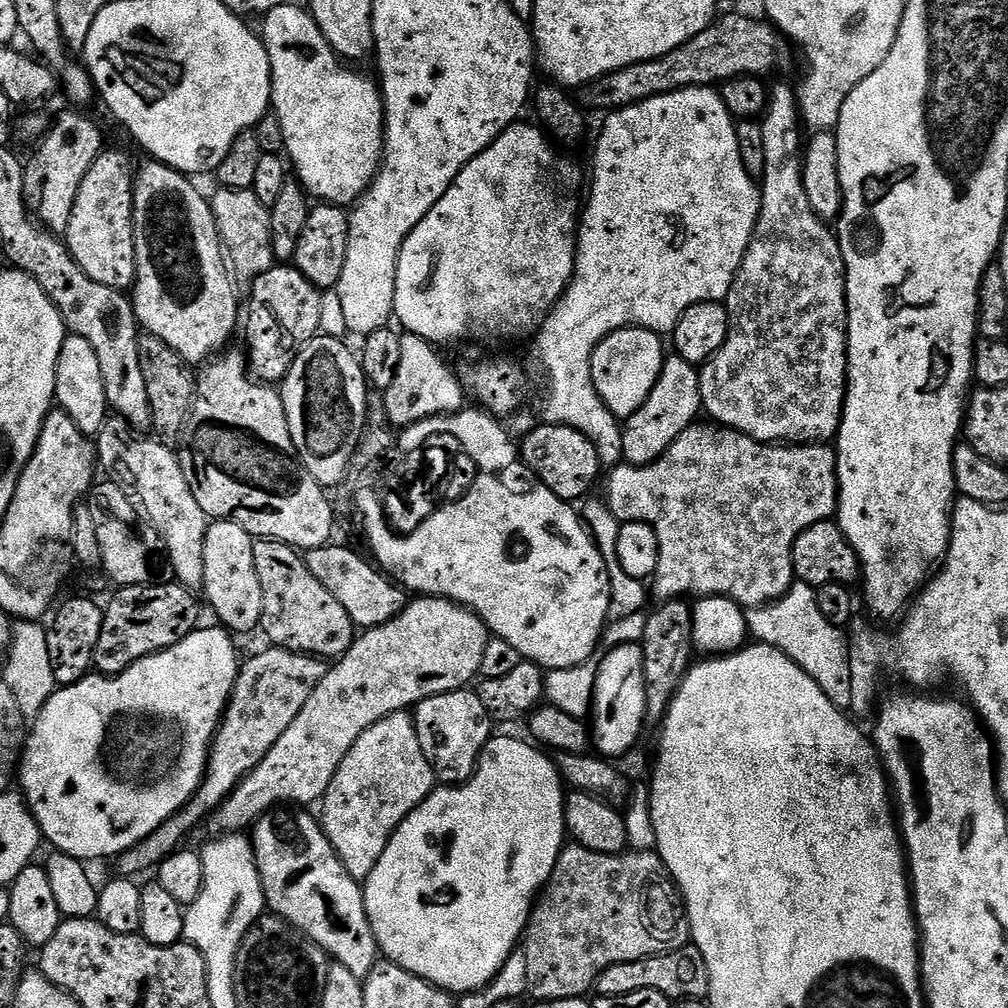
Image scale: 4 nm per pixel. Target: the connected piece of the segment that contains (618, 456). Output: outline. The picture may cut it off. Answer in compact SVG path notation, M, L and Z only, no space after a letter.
M715 87L684 88L681 92L671 92L655 96L632 104L629 108L617 108L607 113L608 121L596 140L596 153L592 156L592 193L588 196L588 204L583 205L582 215L578 220L576 234L576 269L572 281L564 295L554 305L551 312L544 317L543 324L535 333L536 360L548 379L548 401L544 404L543 419L550 424L565 424L590 438L598 450L601 465L615 466L624 460L622 438L624 429L621 421L602 402L596 389L592 387L592 355L598 345L607 336L614 334L620 328L650 328L653 330L671 330L678 326L682 314L690 310L698 302L724 302L727 301L728 291L742 266L742 258L752 241L752 235L758 222L760 213L760 189L757 181L744 169L740 157L740 147L736 137L737 121L731 112L722 106L722 96Z

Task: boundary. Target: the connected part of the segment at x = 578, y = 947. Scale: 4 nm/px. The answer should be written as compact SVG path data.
M575 842L569 843L560 852L558 862L550 874L547 884L544 885L533 909L532 917L528 920L527 929L522 937L522 951L526 958L526 978L528 979L529 997L533 996L537 1002L545 1000L565 1000L575 996L587 997L588 991L591 993L595 989L596 981L600 975L610 966L615 964L625 964L626 962L638 962L648 960L652 956L663 956L666 952L676 952L677 949L685 947L690 940L690 929L688 918L684 911L682 897L672 879L668 875L668 867L661 862L659 855L655 851L638 852L635 850L625 851L618 856L610 854L598 854L586 850L586 846Z

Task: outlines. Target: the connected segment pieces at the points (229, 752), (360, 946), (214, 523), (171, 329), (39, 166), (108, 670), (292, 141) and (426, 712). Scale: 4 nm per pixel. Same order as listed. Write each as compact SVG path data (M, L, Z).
M275 646L265 647L265 652L260 652L257 656L246 659L240 665L240 672L236 675L232 697L228 699L228 706L224 709L224 719L220 722L220 727L216 729L216 737L212 739L212 751L208 757L208 768L204 772L204 780L200 783L200 789L192 795L192 800L178 814L171 816L154 834L150 834L140 844L134 845L129 852L124 852L118 857L120 864L119 875L124 878L139 877L139 872L144 872L148 867L160 865L167 856L172 855L181 847L180 844L204 819L211 817L216 809L228 799L229 794L236 789L245 776L252 772L270 750L274 750L274 742L290 730L290 722L298 718L298 713L302 711L302 706L306 706L310 694L322 682L322 678L328 673L329 665L319 656L307 656L301 652L291 652L285 648Z
M273 810L271 812L265 812L250 829L250 839L252 842L252 853L256 859L256 865L258 866L258 874L260 875L260 888L264 891L264 902L267 911L271 915L279 916L281 920L286 921L293 929L297 928L301 932L301 937L307 938L316 947L321 948L324 952L328 953L329 957L339 967L350 970L350 974L354 974L358 977L366 977L370 974L372 967L378 963L378 949L376 946L376 935L374 930L370 926L370 918L366 914L366 906L364 905L364 889L361 881L356 880L348 871L346 866L342 866L342 862L336 857L336 851L331 842L328 841L328 835L324 833L321 821L316 820L311 816L311 811L308 810Z
M212 520L206 530L206 542L202 546L202 574L204 587L202 595L208 599L212 612L229 633L252 632L260 628L262 618L262 582L258 582L258 569L254 567L254 538L238 522L233 520Z
M148 162L141 172L139 169L135 173L132 221L136 243L136 282L130 299L137 325L147 335L162 338L162 342L175 350L185 364L200 366L229 347L228 339L236 328L236 319L242 316L242 300L236 297L238 284L220 245L209 197L203 196L192 184L195 183L183 172L159 162Z
M68 110L57 120L51 121L50 127L42 139L35 145L36 153L24 164L24 201L29 212L49 232L67 233L70 226L70 214L74 214L74 198L78 198L78 190L82 187L82 178L86 178L86 170L94 166L94 162L105 151L104 132L87 116L84 110Z
M179 582L149 584L146 588L120 588L117 596L104 608L102 634L94 646L92 659L101 676L118 676L143 656L174 646L196 631L196 600L191 591Z
M286 2L267 12L263 20L262 39L272 71L271 107L282 122L284 152L294 169L295 179L300 181L309 197L317 201L341 206L355 205L368 191L372 179L382 167L384 104L381 86L373 77L371 80L368 76L359 76L352 69L355 67L338 59L322 30L318 30L311 11L304 9L303 12L298 5Z
M471 687L459 688L426 698L416 704L414 719L422 754L426 754L437 781L444 786L459 786L467 782L476 772L480 755L494 735L494 721L490 714L486 714L479 691Z

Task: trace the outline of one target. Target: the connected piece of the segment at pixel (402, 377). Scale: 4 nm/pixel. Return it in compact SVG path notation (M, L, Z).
M407 334L401 335L401 358L398 363L397 373L394 374L394 380L390 386L383 389L382 403L386 414L388 415L388 422L396 430L407 430L411 424L422 423L423 420L429 420L435 416L443 416L459 412L465 407L464 399L466 400L466 393L459 375L452 373L452 368L439 356L437 345L431 344L429 340L424 340L420 336L409 336Z

